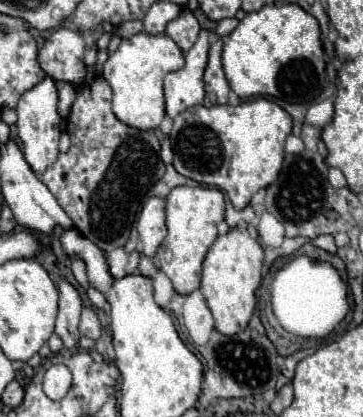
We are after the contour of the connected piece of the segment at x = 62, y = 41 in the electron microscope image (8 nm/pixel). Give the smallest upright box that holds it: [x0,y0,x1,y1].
[38,28,86,86]

